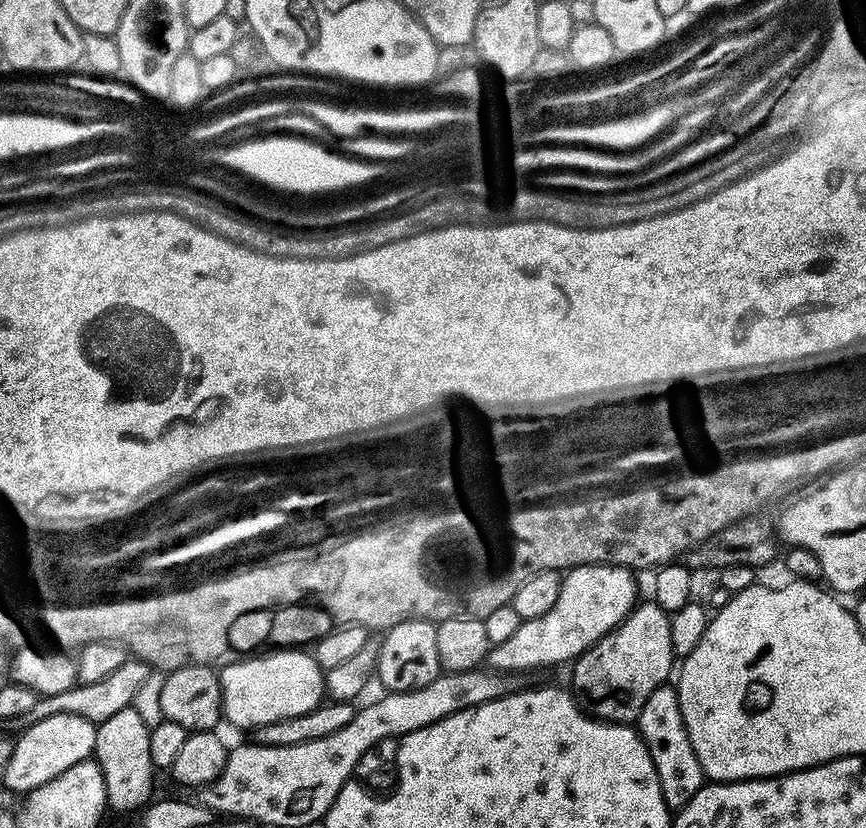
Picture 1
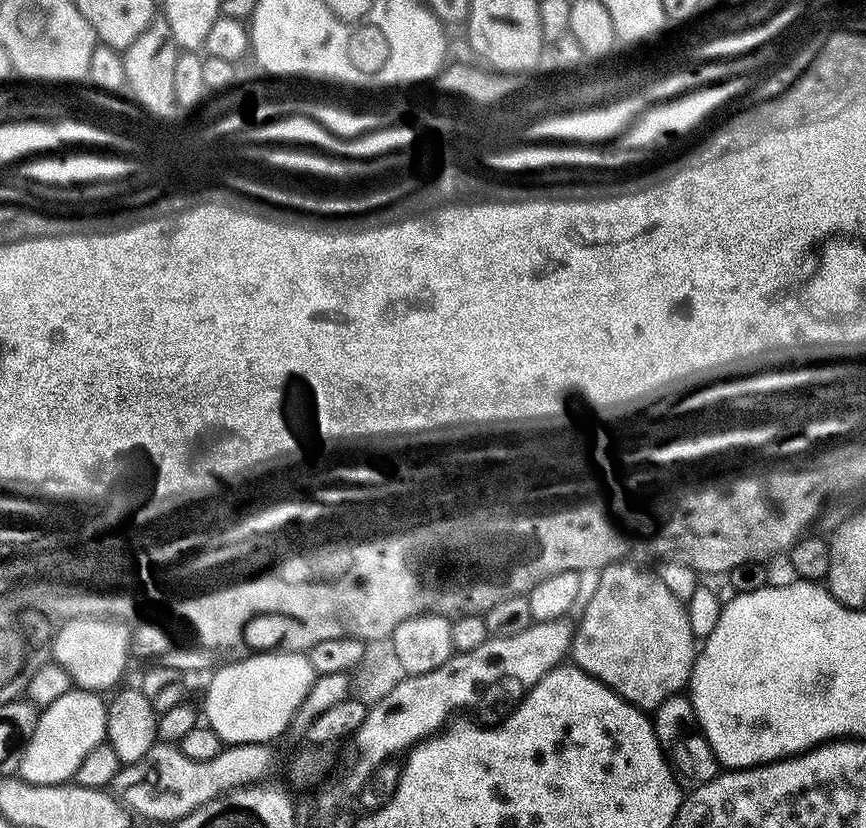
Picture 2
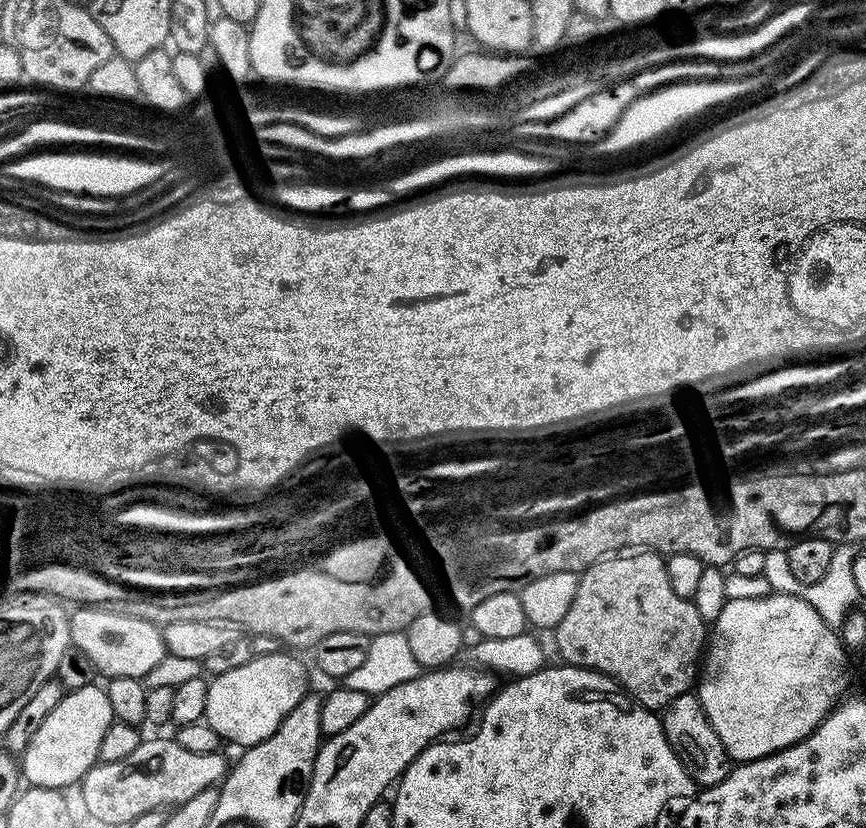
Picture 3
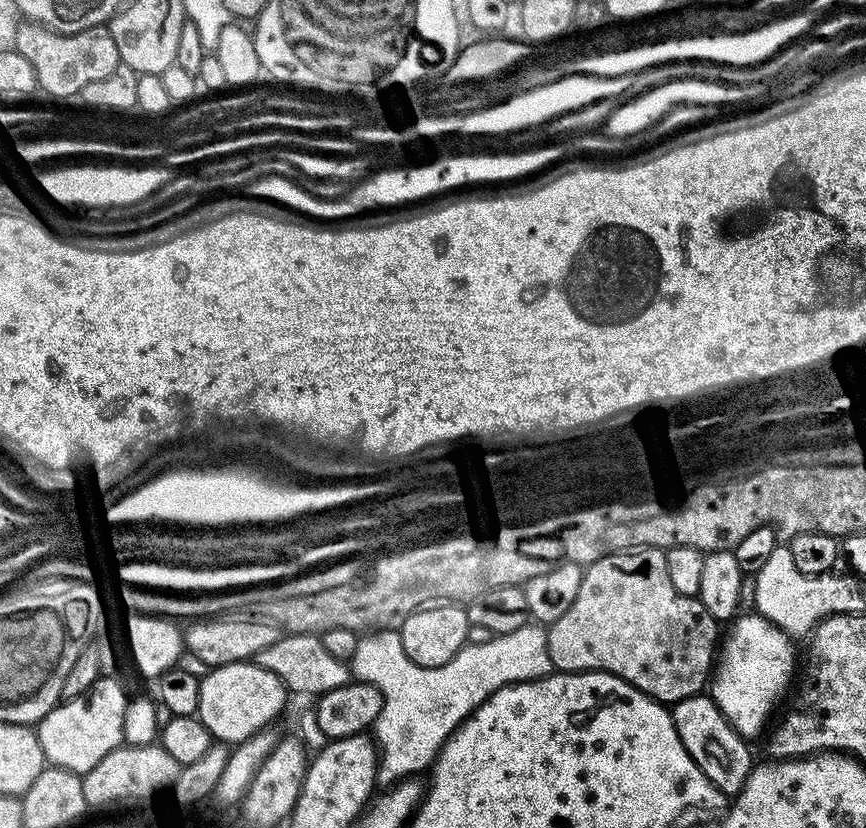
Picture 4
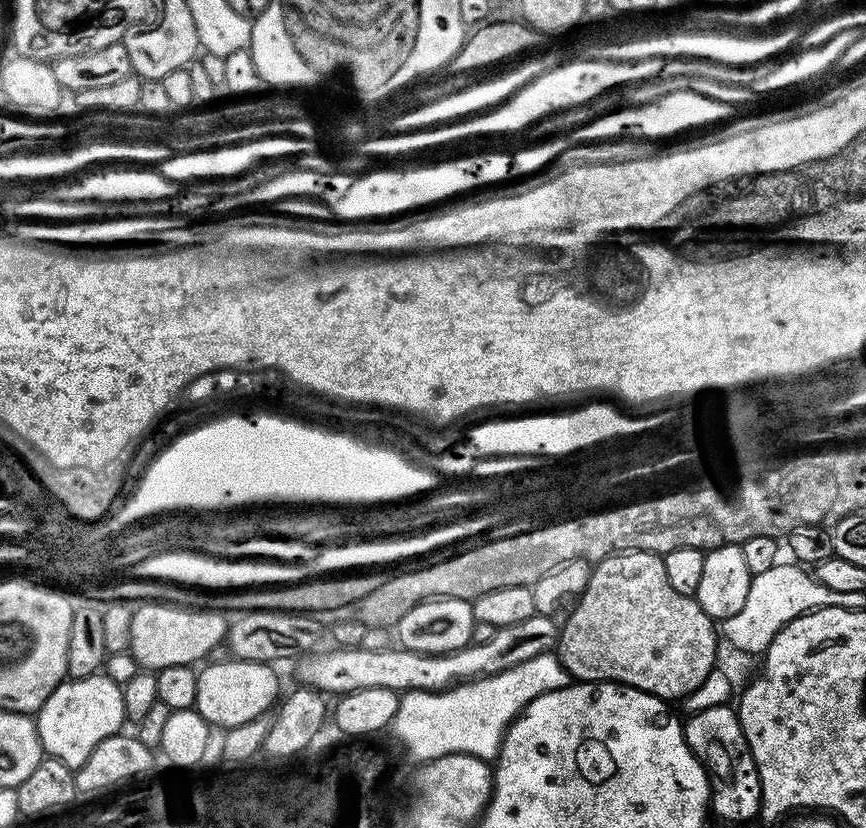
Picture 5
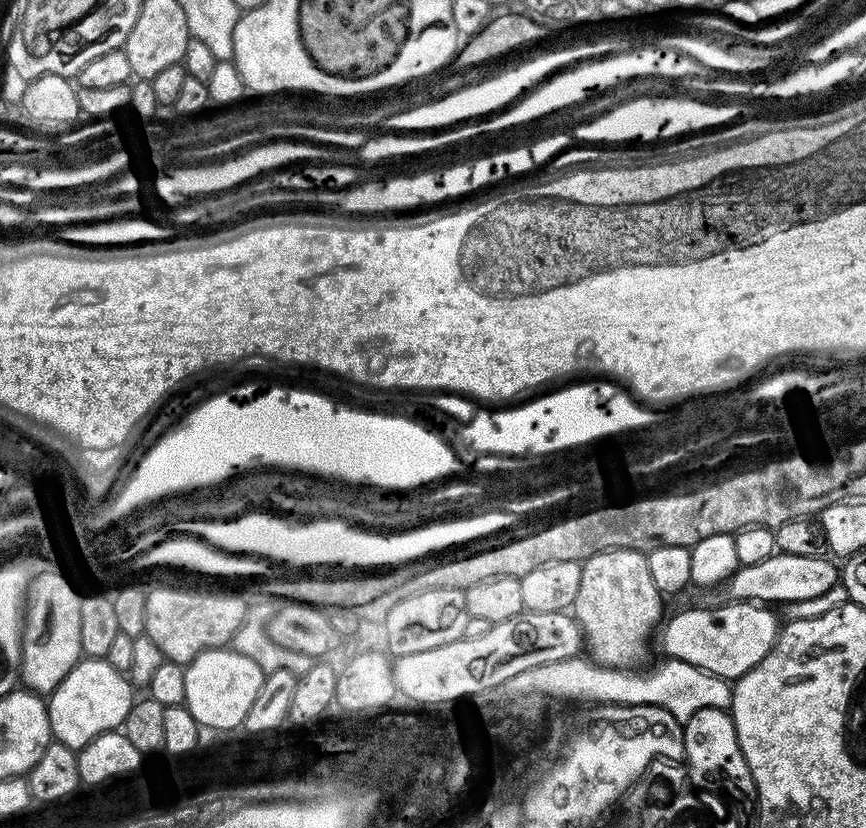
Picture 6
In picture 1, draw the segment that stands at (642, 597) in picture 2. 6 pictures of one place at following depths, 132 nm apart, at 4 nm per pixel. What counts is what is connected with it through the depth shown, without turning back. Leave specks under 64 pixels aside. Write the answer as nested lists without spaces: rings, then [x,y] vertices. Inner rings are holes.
[[[655,602],[637,603],[625,620],[603,636],[598,643],[577,656],[572,668],[570,688],[583,707],[612,716],[615,724],[631,725],[639,721],[642,706],[654,690],[665,687],[668,675],[673,675],[678,657],[674,650],[669,613]]]

